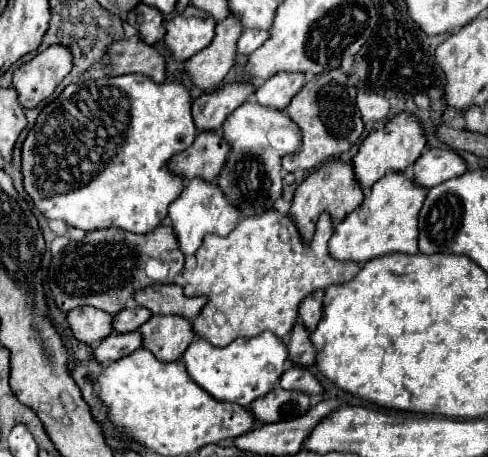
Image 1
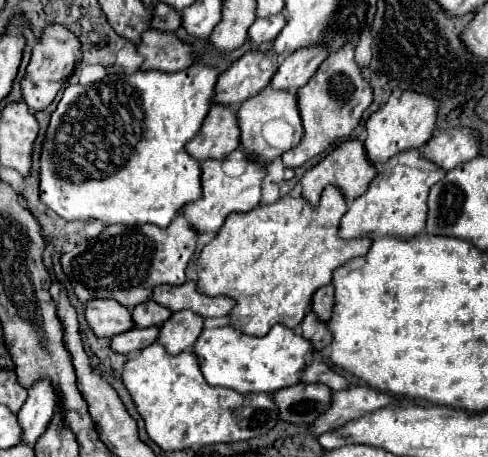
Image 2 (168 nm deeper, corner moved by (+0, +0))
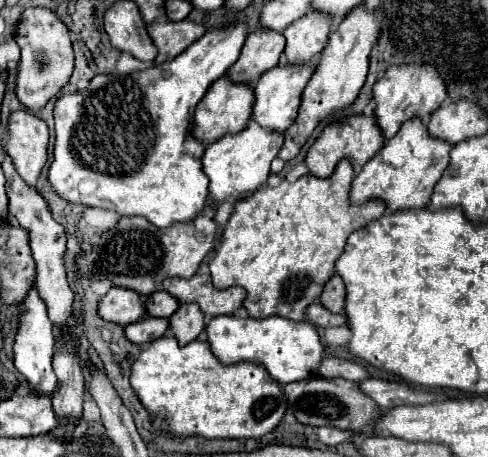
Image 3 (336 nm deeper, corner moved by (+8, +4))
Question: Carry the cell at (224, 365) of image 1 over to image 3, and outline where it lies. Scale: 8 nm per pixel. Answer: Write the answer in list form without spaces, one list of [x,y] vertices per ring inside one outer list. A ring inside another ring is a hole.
[[[216,316],[206,324],[206,342],[220,364],[230,366],[238,362],[260,362],[260,366],[280,386],[314,376],[322,360],[322,344],[316,328],[308,322],[294,322],[282,316],[270,316],[264,320]]]

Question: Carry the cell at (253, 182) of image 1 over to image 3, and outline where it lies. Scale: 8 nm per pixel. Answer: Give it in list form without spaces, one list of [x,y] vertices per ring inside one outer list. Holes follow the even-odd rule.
[[[304,64],[300,68],[296,66],[276,66],[260,76],[260,80],[254,86],[254,106],[252,106],[252,118],[266,130],[272,132],[284,132],[290,128],[296,120],[298,106],[300,106],[300,94],[308,82],[308,78],[314,72],[314,64]]]

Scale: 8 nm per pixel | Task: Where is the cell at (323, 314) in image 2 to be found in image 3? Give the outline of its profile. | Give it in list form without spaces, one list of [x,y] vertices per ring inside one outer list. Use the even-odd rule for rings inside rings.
[[[334,274],[326,284],[324,290],[320,294],[320,304],[324,304],[324,308],[328,308],[334,314],[342,314],[344,312],[344,282],[338,274]]]

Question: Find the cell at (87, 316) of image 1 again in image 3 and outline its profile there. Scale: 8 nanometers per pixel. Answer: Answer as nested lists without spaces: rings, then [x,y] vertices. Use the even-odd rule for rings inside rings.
[[[110,288],[98,300],[98,316],[114,324],[132,324],[144,316],[144,300],[136,292],[124,288]]]

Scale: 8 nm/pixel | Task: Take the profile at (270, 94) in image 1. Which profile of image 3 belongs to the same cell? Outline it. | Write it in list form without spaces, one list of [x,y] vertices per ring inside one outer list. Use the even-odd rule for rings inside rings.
[[[308,12],[296,22],[292,22],[282,34],[286,38],[284,48],[284,60],[290,66],[302,66],[314,60],[318,56],[330,34],[332,18],[324,16],[320,12]]]

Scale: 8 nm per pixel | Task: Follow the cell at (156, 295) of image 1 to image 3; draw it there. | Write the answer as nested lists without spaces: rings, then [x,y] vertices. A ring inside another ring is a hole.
[[[192,276],[190,280],[186,278],[166,278],[162,282],[164,290],[168,294],[172,294],[180,304],[184,302],[196,302],[200,306],[200,310],[206,314],[206,316],[218,316],[218,314],[232,314],[234,310],[238,310],[242,306],[242,300],[244,300],[244,288],[240,286],[232,286],[232,288],[226,288],[226,290],[216,290],[210,282],[210,276]]]

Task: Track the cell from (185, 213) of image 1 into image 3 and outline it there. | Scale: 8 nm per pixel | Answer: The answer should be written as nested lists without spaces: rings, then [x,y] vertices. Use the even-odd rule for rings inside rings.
[[[250,120],[248,128],[244,128],[242,132],[228,134],[222,140],[210,144],[202,156],[202,168],[210,180],[208,202],[212,206],[220,206],[228,200],[240,200],[262,188],[270,174],[270,162],[278,156],[282,142],[282,134],[268,132],[266,128],[260,128]]]

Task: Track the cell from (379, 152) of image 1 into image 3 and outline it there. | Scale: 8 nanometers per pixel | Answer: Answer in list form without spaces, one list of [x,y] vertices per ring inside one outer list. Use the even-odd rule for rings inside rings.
[[[404,64],[404,66],[390,66],[386,74],[374,84],[374,116],[376,124],[382,130],[382,136],[388,140],[396,136],[400,126],[406,120],[420,118],[424,122],[430,120],[430,114],[442,106],[446,100],[446,84],[432,66],[418,66],[418,64]]]

